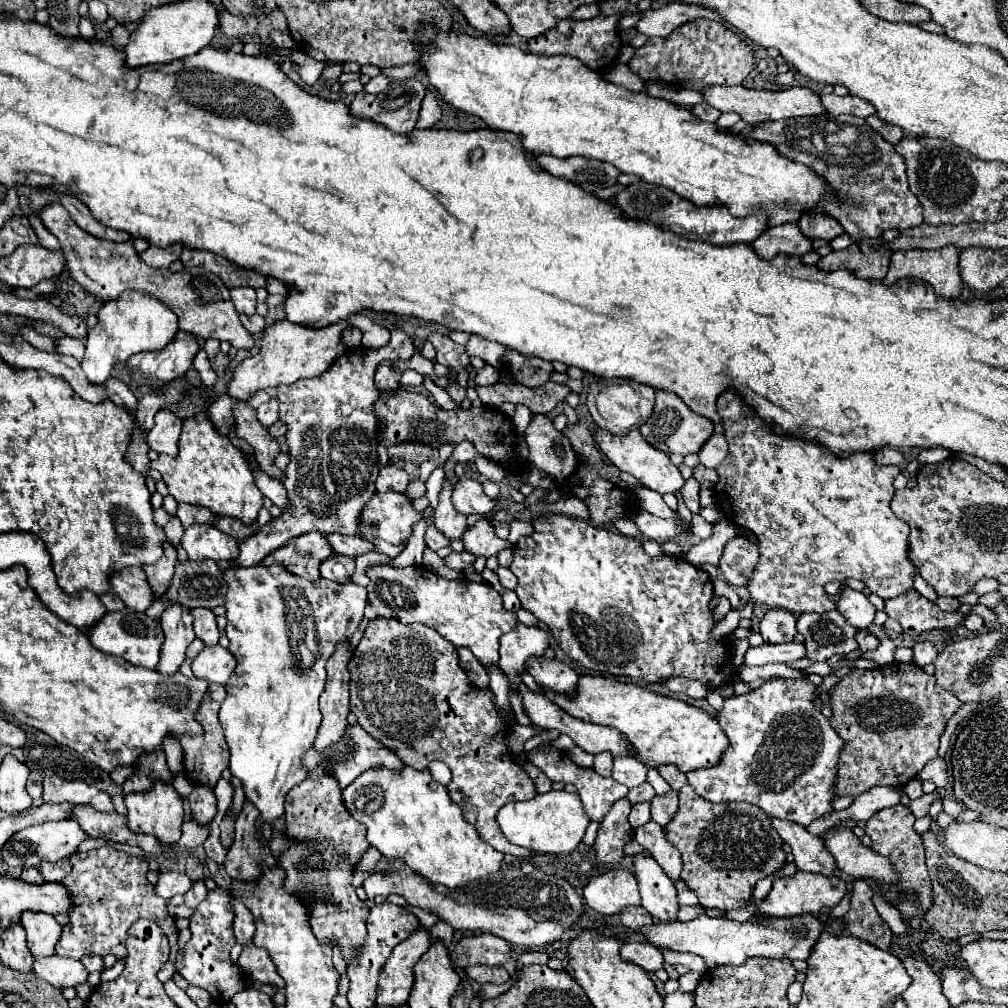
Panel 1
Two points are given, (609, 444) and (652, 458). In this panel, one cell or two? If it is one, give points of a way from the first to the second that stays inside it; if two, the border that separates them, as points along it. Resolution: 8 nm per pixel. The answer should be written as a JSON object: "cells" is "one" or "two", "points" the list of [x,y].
{"cells":"one","points":[[631,455]]}

